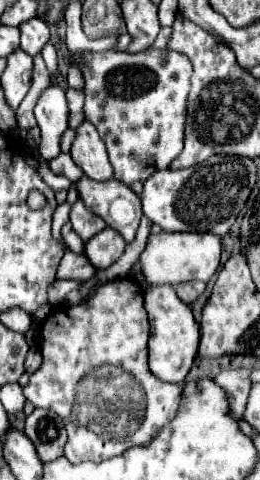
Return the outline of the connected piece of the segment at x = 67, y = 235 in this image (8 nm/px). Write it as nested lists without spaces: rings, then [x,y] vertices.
[[[66,223],[66,225],[62,227],[62,239],[64,239],[66,247],[68,247],[72,253],[84,253],[84,241],[74,233],[74,229],[72,229],[70,223]]]

